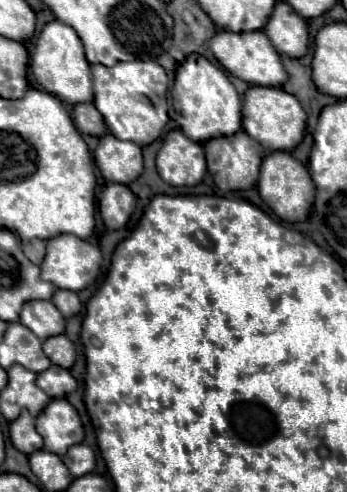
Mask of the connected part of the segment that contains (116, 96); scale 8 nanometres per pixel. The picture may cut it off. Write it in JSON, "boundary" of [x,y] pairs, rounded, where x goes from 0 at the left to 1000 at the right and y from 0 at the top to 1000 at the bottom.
{"boundary":[[[383,122],[343,126],[326,138],[297,130],[262,134],[268,179],[274,179],[274,215],[303,236],[303,252],[320,272],[343,285],[378,285],[401,297],[435,293],[467,274],[464,264],[487,246],[481,181],[490,159],[476,142],[441,122]]]}

